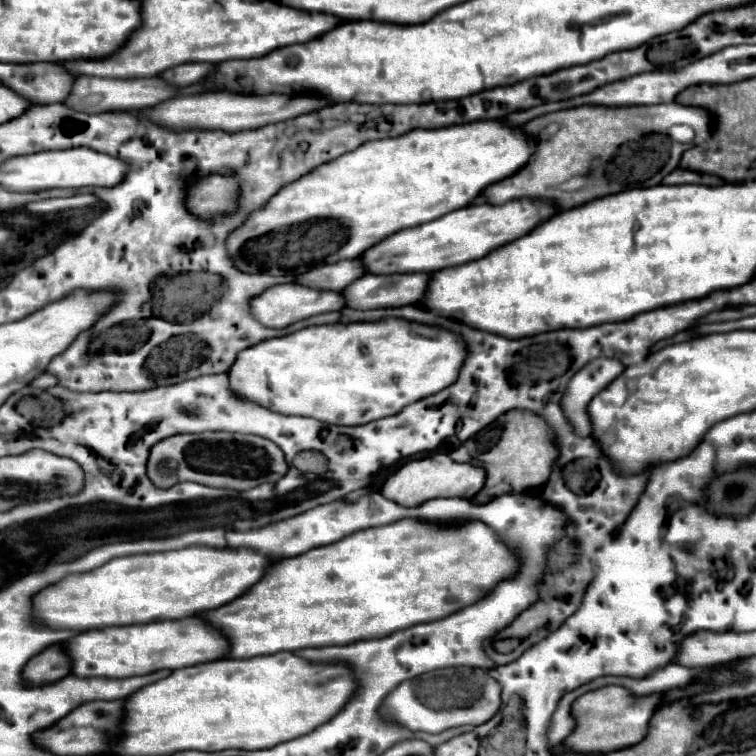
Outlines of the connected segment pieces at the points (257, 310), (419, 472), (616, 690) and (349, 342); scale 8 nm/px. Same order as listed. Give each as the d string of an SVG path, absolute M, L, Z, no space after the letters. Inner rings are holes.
M297 282L291 284L279 284L279 286L271 286L269 290L265 290L263 294L259 294L253 302L251 302L251 310L253 316L269 328L285 328L293 322L305 320L309 316L317 316L317 314L325 314L325 312L333 312L333 310L343 310L345 308L345 298L341 292L333 292L333 290L315 290Z
M433 454L427 458L411 460L407 462L401 470L397 470L381 488L383 496L389 500L401 504L401 506L419 506L431 498L451 498L451 496L461 496L461 498L473 498L485 482L483 470L479 466L467 466L459 462L451 462L447 454Z
M605 686L595 692L587 692L573 704L573 716L577 720L577 728L565 740L565 744L575 752L593 752L593 754L607 754L611 750L635 746L647 736L649 720L659 706L663 694L649 694L649 696L635 696L629 694L623 686Z
M383 318L377 322L311 326L275 340L265 340L237 356L237 362L229 370L229 378L231 390L275 412L287 416L311 416L337 426L343 420L345 426L357 426L393 416L411 402L447 388L459 378L465 358L467 346L463 344L463 338L449 330L403 318Z

